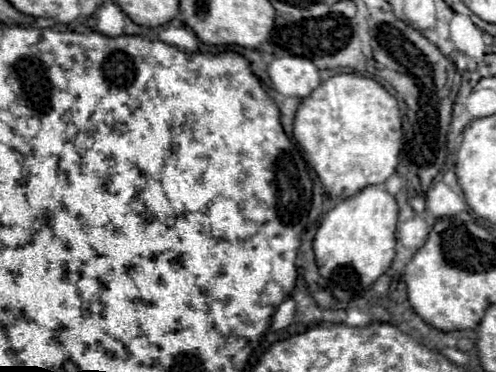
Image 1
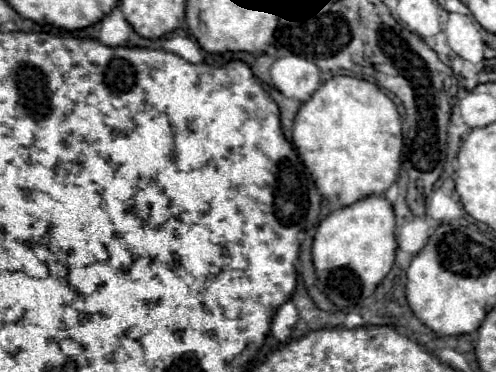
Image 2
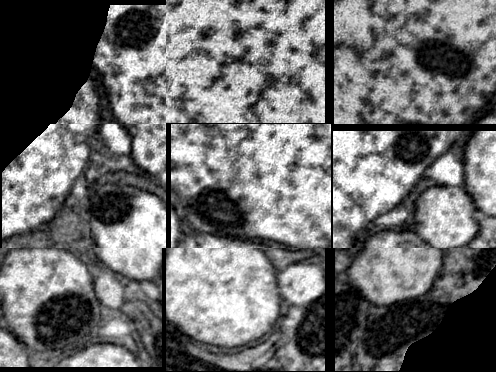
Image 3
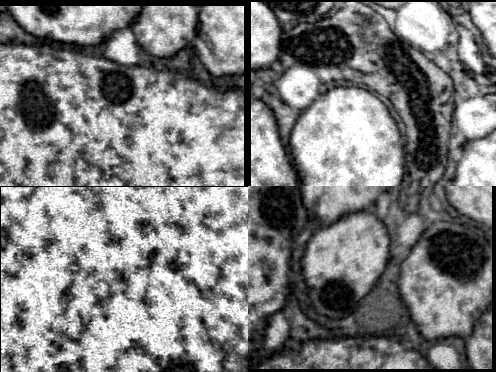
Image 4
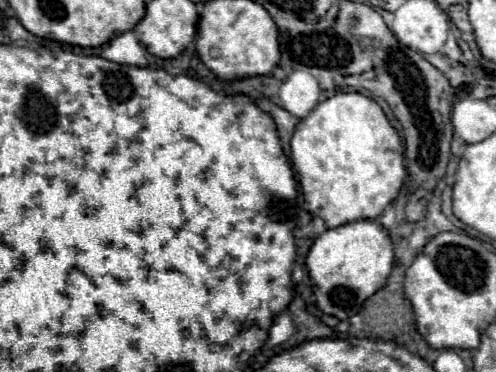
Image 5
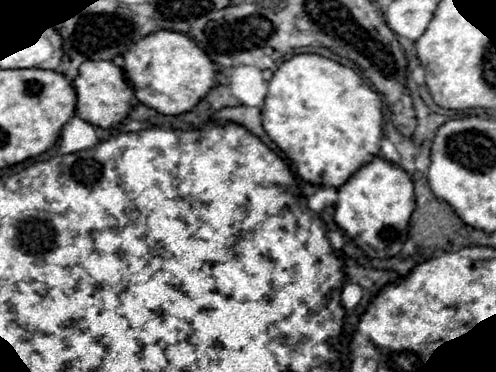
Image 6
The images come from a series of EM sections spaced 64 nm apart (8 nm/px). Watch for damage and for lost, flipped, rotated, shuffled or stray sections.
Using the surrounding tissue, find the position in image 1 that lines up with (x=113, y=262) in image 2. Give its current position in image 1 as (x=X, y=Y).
(x=114, y=262)

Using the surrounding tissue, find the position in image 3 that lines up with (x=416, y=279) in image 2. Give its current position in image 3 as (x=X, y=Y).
(x=72, y=267)

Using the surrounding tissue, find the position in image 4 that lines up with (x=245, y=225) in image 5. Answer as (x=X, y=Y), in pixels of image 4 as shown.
(x=244, y=229)

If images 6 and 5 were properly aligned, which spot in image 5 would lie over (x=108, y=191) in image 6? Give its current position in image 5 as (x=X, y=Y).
(x=125, y=118)

